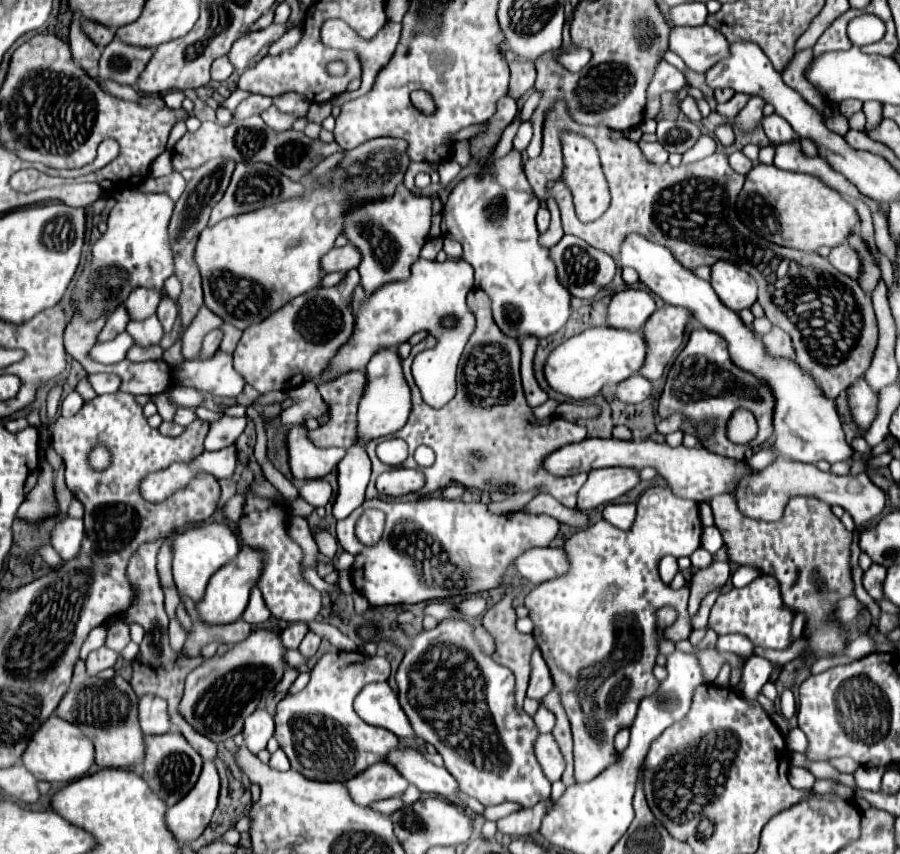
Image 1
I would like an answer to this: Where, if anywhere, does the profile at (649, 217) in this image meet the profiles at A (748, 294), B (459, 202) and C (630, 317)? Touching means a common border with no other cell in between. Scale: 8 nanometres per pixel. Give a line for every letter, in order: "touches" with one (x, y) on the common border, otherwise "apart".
A: touches (743, 270)
B: touches (529, 182)
C: apart

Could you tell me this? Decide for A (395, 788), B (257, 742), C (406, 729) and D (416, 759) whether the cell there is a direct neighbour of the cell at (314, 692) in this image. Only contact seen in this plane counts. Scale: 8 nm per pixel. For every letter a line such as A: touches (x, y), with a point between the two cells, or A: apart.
A: touches (365, 770)
B: touches (274, 726)
C: touches (363, 719)
D: touches (392, 753)

